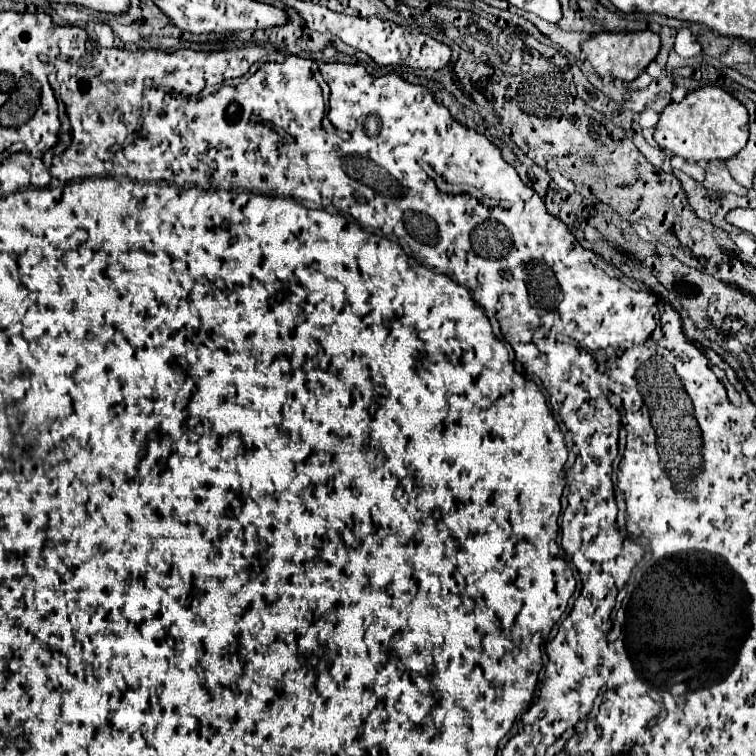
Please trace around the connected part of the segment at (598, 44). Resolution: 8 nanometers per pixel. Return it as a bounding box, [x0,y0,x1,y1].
[583,31,659,81]

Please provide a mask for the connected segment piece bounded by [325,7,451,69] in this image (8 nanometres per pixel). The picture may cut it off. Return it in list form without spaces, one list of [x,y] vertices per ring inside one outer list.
[[[325,7],[325,31],[341,37],[341,41],[345,41],[347,45],[357,47],[359,51],[367,53],[381,67],[407,65],[413,69],[443,69],[451,57],[451,49],[435,41],[433,37],[423,35],[423,33],[411,33],[405,27],[395,25],[393,21],[385,21],[377,17],[365,17],[365,19],[351,17],[351,15],[329,11]]]

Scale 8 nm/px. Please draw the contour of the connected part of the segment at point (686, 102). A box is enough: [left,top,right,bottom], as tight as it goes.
[655,87,747,162]

